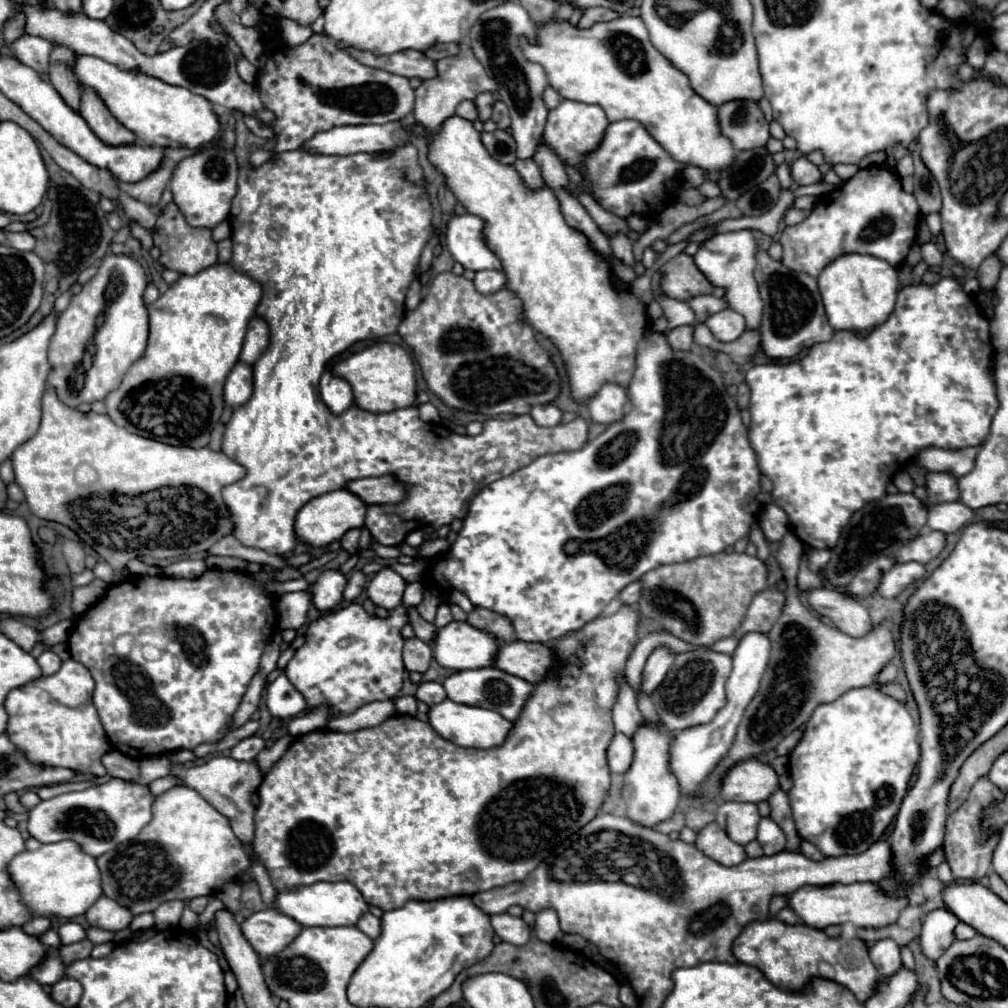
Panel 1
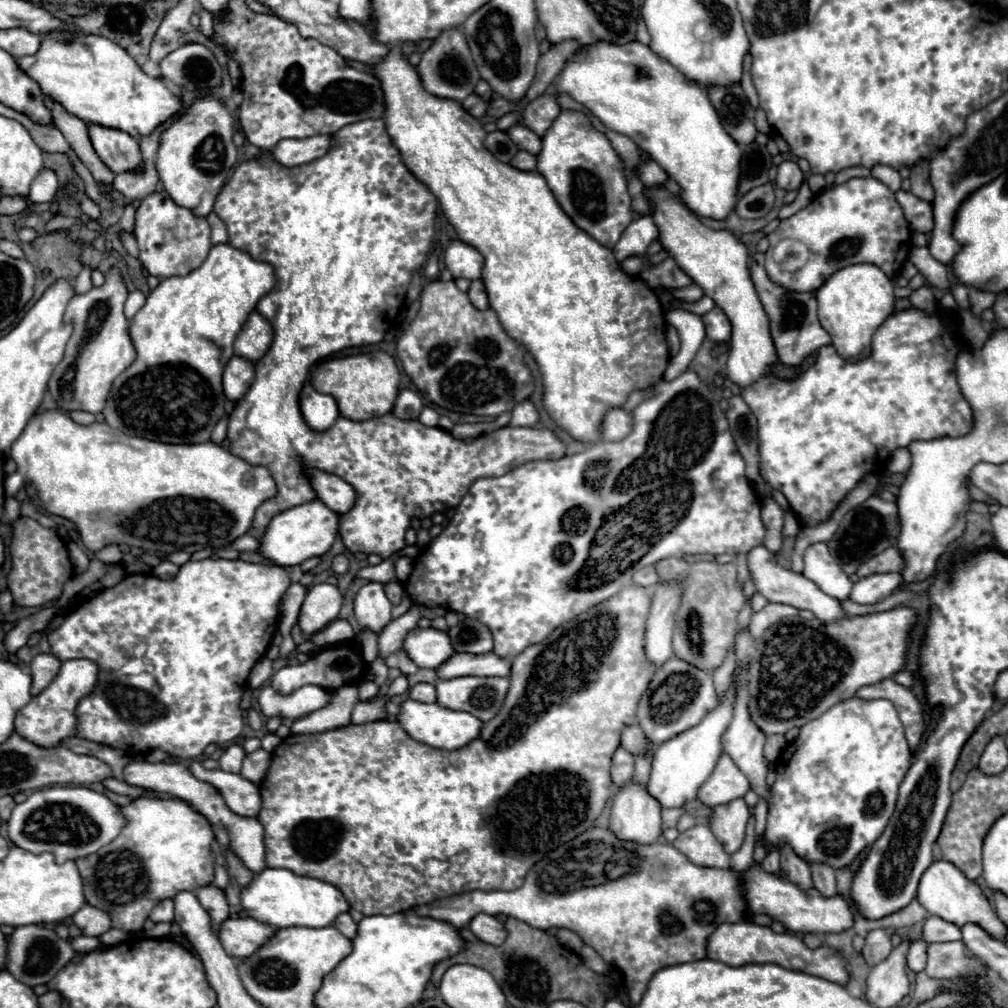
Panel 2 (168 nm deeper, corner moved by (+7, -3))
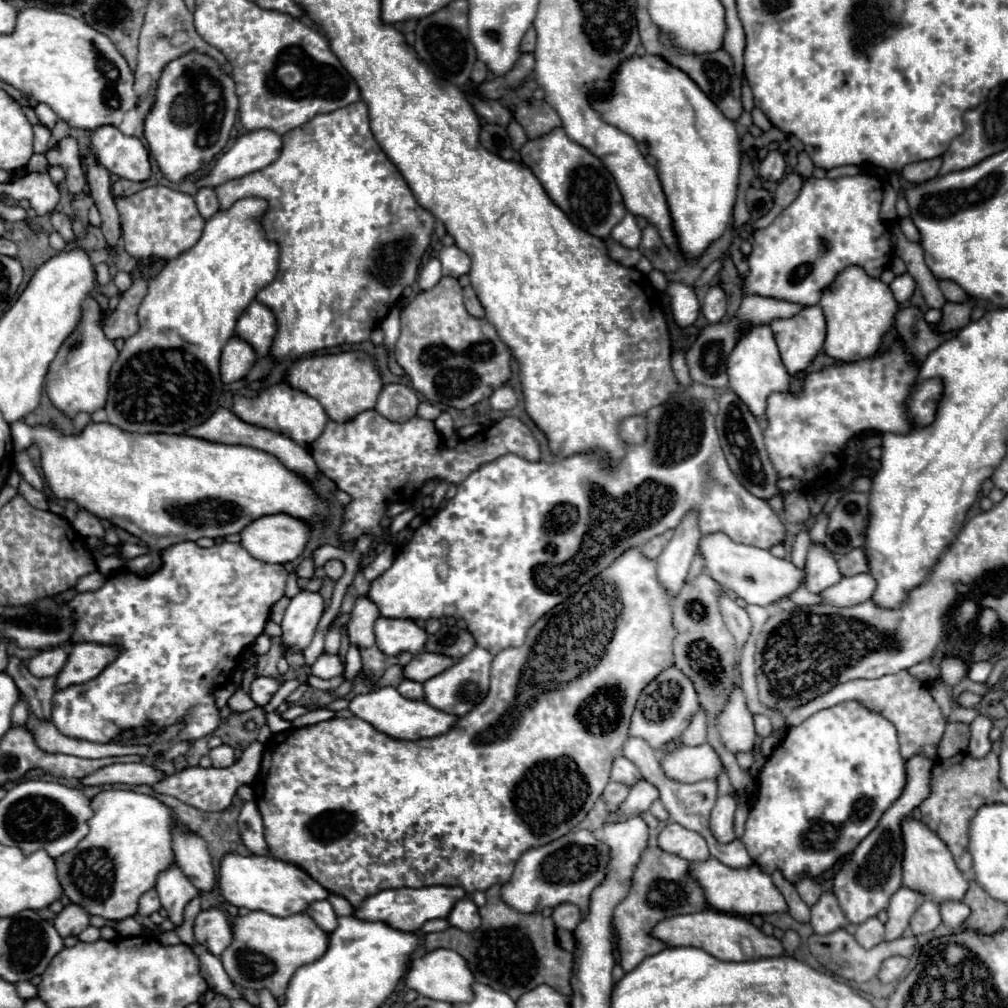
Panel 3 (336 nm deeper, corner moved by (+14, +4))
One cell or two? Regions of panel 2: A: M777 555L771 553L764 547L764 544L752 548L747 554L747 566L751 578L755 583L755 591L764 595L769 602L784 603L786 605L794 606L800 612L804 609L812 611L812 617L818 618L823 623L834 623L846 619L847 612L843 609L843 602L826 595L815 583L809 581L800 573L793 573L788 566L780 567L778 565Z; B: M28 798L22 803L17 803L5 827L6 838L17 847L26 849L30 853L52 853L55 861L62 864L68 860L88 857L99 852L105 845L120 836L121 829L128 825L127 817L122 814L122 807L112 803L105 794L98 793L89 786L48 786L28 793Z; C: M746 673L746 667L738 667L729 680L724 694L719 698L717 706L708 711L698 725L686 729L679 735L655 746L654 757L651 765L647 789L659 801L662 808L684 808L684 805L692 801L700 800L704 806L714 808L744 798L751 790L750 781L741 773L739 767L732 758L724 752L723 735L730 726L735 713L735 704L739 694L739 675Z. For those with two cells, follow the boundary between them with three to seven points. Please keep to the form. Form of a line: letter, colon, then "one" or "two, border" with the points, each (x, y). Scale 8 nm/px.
A: one
B: one
C: two, border (724, 753), (719, 757), (711, 773), (699, 787), (697, 799)

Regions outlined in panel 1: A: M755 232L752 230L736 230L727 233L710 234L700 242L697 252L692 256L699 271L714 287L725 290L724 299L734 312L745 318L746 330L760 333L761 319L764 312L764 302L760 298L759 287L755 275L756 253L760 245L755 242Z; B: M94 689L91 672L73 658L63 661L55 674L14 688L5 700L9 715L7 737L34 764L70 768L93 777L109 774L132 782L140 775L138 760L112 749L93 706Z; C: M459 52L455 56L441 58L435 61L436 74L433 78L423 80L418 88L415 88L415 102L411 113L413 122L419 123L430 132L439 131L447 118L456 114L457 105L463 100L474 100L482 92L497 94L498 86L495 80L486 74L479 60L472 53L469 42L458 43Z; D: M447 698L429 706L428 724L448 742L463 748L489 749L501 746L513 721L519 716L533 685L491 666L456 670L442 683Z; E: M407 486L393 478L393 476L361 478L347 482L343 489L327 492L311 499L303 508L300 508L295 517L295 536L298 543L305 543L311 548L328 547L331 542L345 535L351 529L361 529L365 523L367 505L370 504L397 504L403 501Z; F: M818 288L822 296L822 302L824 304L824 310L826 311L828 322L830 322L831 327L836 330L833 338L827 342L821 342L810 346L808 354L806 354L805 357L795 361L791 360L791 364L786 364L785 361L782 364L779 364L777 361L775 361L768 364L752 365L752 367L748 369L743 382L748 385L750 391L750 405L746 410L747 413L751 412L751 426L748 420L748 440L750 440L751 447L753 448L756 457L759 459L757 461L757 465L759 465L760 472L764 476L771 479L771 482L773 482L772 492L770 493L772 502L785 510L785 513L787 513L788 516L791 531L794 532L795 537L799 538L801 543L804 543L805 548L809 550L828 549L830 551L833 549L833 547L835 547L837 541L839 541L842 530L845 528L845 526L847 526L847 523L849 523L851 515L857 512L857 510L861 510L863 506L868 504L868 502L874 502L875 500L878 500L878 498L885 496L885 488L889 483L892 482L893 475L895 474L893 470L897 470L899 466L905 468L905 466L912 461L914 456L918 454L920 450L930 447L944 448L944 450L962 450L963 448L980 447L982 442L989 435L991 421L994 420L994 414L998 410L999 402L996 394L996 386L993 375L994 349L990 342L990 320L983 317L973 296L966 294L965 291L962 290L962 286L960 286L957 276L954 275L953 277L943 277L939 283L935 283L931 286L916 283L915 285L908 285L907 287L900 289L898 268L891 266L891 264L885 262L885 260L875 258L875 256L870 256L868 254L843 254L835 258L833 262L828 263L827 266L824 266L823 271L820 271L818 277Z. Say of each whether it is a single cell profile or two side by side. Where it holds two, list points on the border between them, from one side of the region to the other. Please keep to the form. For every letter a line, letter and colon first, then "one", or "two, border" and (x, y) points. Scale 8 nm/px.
A: one
B: two, border (112, 749), (108, 750), (100, 758), (100, 763), (108, 773)
C: one
D: two, border (447, 698), (449, 697), (459, 703), (492, 709), (512, 722)
E: two, border (344, 489), (349, 489), (368, 504)
F: two, border (900, 289), (894, 306), (883, 323), (865, 334), (850, 330), (836, 331)

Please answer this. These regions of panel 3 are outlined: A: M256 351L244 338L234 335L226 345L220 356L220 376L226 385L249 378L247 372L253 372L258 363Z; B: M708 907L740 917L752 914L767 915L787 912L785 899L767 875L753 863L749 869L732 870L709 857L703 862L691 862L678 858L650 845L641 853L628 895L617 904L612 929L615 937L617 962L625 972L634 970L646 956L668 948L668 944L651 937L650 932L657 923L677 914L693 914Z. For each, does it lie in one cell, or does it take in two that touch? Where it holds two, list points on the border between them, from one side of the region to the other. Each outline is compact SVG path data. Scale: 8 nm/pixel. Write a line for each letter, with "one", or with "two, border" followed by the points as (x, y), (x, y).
A: one
B: two, border (690, 863), (687, 868), (687, 874), (700, 887), (708, 906)

